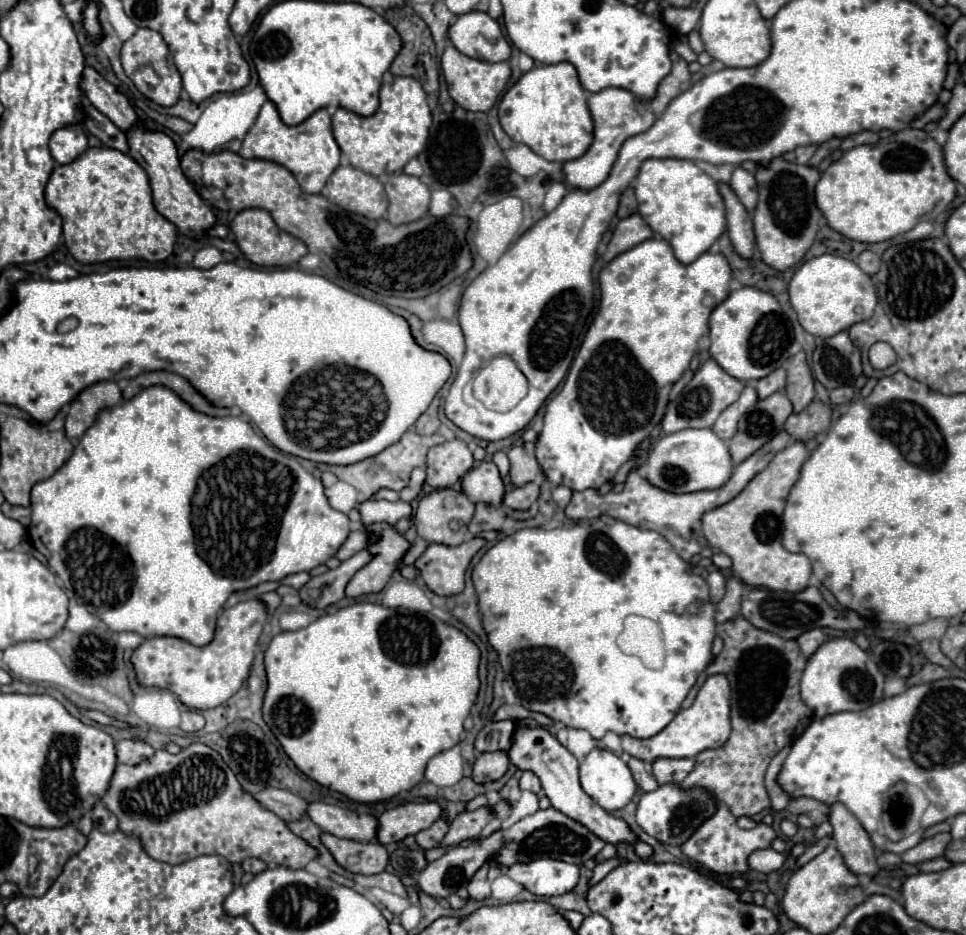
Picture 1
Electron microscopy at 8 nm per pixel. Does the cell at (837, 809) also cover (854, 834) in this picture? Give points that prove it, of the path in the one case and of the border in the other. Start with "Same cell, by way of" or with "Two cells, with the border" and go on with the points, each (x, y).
Same cell, by way of (850, 826)

